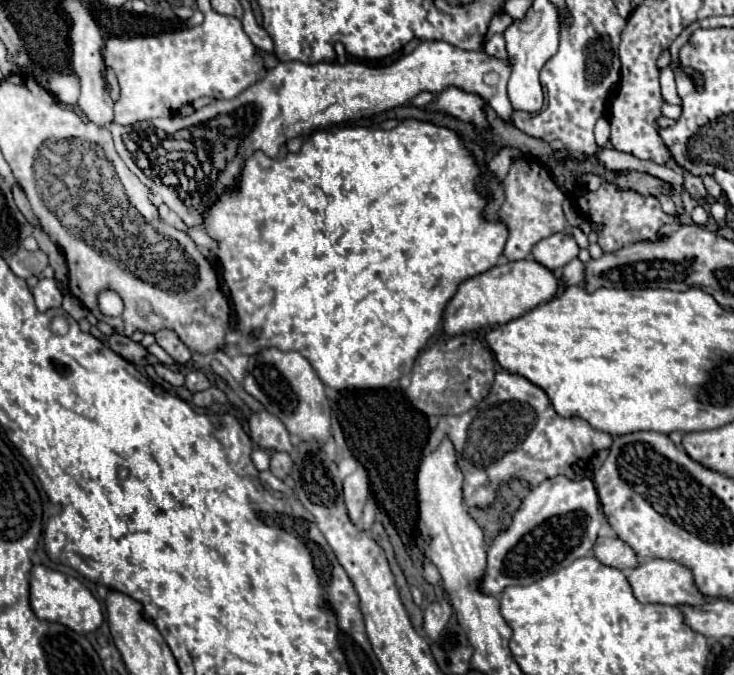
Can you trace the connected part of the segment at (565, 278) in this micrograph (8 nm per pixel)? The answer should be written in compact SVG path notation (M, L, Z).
M571 261L568 263L561 277L561 285L564 290L570 286L580 284L584 279L584 270L584 263L581 261Z

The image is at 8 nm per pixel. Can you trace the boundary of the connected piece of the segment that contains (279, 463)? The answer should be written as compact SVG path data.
M276 452L270 460L270 472L280 480L284 480L292 472L292 466L294 466L294 462L286 452Z

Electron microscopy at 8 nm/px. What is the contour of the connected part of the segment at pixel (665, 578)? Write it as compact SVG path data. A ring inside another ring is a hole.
M662 558L646 560L646 562L638 564L636 568L632 568L626 578L628 578L628 584L630 584L636 600L642 604L656 602L656 604L678 606L678 604L702 604L704 602L704 596L692 584L692 572L674 560L662 560Z

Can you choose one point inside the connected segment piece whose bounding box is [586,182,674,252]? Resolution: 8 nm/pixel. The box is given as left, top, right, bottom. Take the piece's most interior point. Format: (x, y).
(628, 217)

